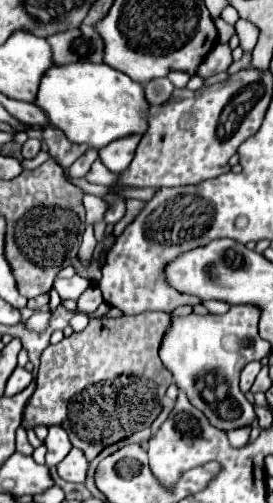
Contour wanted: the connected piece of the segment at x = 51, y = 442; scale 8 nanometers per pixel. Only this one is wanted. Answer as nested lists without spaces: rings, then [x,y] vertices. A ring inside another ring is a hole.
[[[58,425],[48,429],[48,437],[46,437],[44,445],[46,445],[46,449],[48,449],[48,453],[46,453],[46,465],[48,465],[48,467],[58,465],[58,463],[68,455],[68,451],[72,449],[66,431],[64,431],[62,427],[58,427]]]

